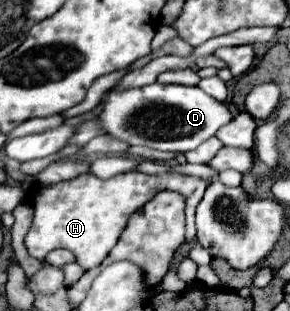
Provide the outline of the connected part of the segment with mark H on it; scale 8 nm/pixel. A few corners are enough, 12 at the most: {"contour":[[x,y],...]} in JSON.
{"contour":[[93,173],[31,193],[29,255],[69,249],[97,267],[147,199],[187,199],[187,235],[209,181]]}

